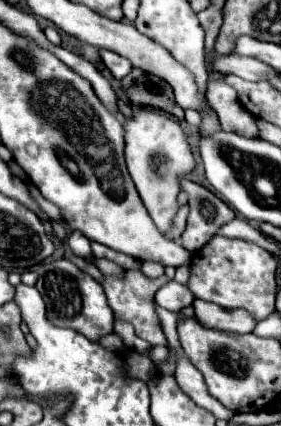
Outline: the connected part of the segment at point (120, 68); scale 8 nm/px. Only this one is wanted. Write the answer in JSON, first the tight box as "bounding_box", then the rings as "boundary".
{"bounding_box":[100,51,130,79],"boundary":[[[100,51],[100,57],[102,57],[102,61],[104,61],[104,65],[110,69],[110,73],[114,75],[114,79],[122,79],[122,77],[126,77],[128,73],[130,73],[130,63],[124,59],[124,57],[120,57],[118,53],[112,53],[112,51]]]}

